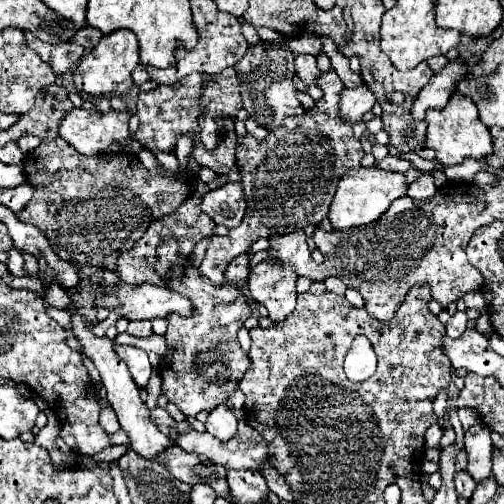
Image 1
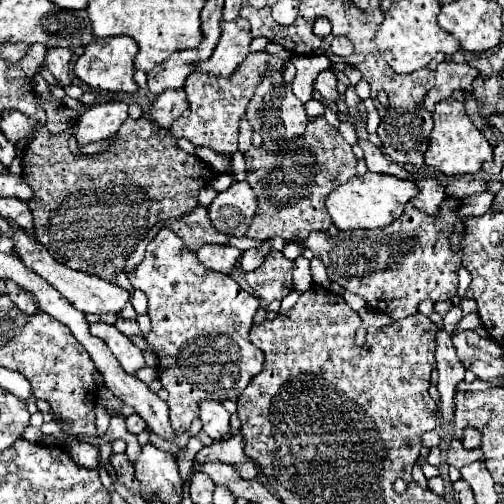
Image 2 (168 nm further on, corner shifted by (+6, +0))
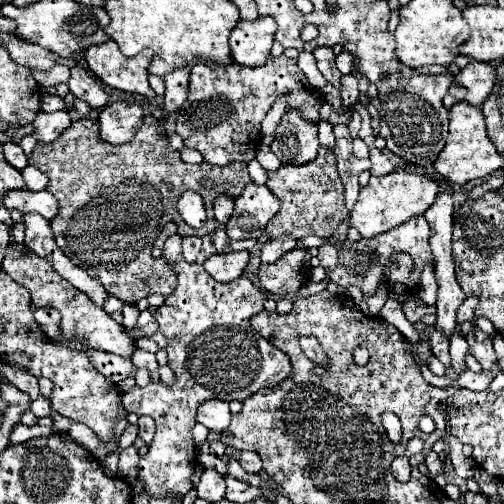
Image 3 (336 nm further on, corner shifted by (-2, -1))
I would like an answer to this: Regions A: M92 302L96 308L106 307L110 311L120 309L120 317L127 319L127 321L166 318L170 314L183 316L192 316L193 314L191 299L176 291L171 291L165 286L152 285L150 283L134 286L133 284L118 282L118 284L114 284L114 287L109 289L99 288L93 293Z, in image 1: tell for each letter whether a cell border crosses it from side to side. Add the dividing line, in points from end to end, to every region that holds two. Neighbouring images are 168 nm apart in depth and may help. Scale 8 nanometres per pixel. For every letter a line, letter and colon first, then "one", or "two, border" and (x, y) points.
A: one

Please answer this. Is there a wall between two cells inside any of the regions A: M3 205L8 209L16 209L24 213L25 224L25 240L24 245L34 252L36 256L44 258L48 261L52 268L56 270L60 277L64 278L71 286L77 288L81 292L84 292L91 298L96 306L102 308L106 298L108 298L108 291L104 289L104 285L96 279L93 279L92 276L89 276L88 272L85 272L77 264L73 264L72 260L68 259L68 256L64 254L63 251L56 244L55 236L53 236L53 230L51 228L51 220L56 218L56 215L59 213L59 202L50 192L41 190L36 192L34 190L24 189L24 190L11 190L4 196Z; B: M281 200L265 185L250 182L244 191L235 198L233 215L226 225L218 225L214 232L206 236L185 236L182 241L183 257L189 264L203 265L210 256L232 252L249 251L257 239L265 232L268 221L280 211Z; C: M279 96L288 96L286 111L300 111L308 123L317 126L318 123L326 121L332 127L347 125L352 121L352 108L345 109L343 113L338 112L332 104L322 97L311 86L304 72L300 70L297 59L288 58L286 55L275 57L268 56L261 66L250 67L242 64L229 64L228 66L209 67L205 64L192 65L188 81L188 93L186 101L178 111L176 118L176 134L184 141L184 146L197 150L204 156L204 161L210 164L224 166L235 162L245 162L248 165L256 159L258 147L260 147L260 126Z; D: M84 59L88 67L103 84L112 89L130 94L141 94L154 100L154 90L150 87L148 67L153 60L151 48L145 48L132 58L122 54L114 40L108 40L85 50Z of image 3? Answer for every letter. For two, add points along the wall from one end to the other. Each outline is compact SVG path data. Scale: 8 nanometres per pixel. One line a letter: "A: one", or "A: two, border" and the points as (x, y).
A: two, border (24, 215), (27, 212), (37, 212), (50, 221)
B: two, border (225, 225), (224, 231), (232, 239), (256, 239)
C: one
D: one

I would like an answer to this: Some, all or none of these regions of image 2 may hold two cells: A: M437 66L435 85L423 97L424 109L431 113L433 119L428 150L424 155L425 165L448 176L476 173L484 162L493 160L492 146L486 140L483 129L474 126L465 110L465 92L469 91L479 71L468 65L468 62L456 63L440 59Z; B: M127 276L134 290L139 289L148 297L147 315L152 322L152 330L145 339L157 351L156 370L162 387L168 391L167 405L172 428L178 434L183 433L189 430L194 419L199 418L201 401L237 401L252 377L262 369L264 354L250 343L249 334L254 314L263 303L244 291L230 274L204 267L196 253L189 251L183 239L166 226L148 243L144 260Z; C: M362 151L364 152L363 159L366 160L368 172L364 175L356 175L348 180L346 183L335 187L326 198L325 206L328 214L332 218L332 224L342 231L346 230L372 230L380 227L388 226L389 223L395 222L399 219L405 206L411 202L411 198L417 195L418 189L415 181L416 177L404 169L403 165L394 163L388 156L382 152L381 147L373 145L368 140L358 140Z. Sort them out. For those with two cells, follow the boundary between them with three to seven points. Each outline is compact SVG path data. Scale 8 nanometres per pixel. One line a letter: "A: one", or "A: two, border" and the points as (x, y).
A: two, border (465, 91), (463, 89), (455, 90), (447, 98), (440, 100), (434, 106), (432, 113)
B: one
C: two, border (368, 172), (394, 174), (414, 182)

